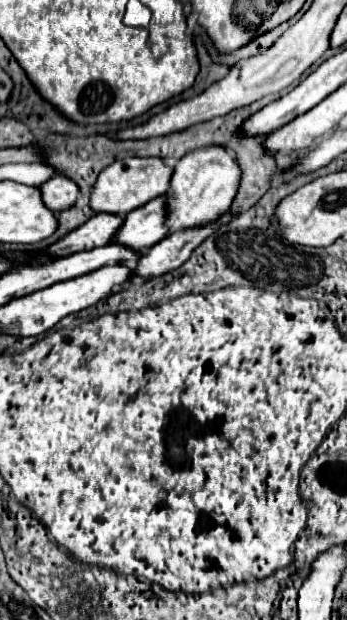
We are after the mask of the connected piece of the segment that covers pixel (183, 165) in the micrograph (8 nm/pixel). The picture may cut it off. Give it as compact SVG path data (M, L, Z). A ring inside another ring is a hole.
M219 145L209 149L195 149L181 157L173 167L169 189L165 193L169 233L207 227L209 223L215 223L221 215L229 211L239 187L239 177L241 169L237 161Z

